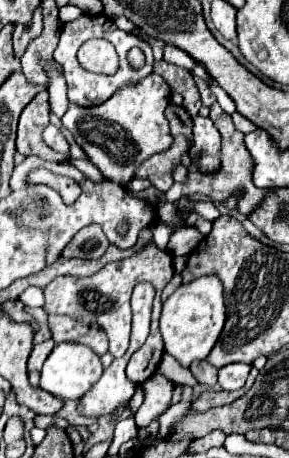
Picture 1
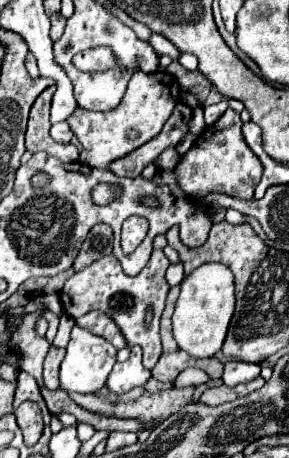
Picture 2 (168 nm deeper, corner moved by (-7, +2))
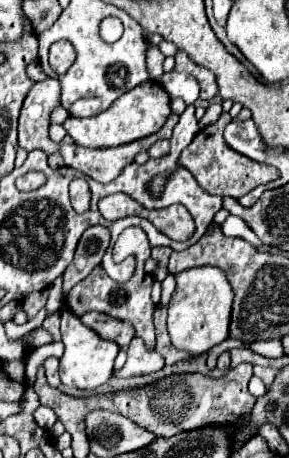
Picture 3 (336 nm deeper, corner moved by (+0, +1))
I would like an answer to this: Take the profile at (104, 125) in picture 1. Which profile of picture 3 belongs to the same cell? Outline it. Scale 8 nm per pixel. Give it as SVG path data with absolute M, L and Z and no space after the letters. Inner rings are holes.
M145 82L125 92L105 112L93 118L67 118L63 128L75 140L75 144L83 148L111 148L111 146L129 144L133 140L155 134L157 130L161 130L169 114L171 114L171 106L169 106L167 92L157 82Z

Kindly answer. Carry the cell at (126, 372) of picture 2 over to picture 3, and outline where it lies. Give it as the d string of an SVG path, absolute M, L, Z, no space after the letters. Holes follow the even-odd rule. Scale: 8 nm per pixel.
M133 338L131 344L127 346L127 364L115 372L119 378L131 378L131 376L143 376L161 370L165 364L163 356L157 354L155 350L149 350L141 338Z

